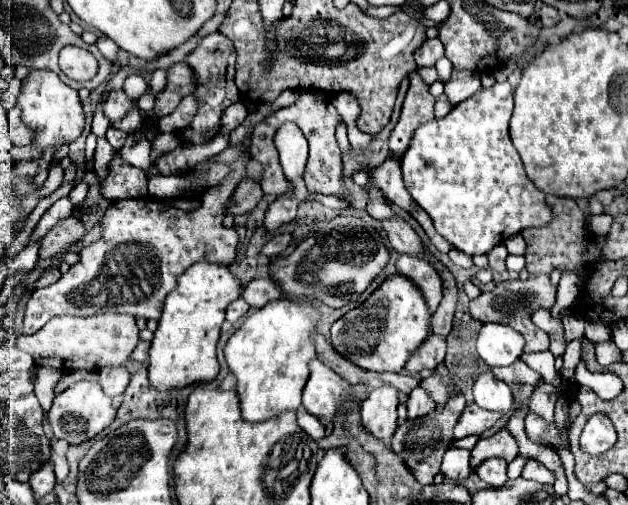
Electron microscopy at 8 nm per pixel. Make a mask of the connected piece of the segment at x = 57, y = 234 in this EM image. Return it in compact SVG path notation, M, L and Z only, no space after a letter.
M66 218L60 224L56 224L42 240L38 260L50 260L52 256L64 252L68 246L78 242L86 234L86 228L76 218Z

